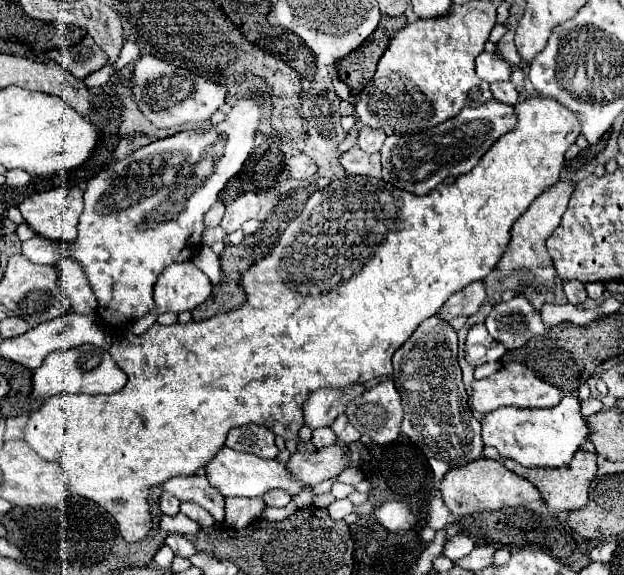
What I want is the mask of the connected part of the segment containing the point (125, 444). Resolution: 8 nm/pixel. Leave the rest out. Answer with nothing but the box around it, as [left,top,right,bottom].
[25,96,581,542]

